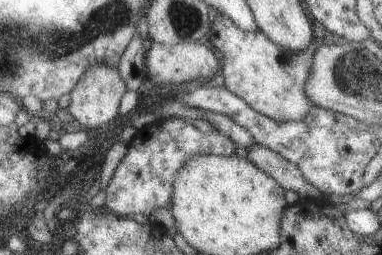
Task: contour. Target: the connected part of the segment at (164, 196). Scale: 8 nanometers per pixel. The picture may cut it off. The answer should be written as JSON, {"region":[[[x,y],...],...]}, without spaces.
{"region":[[[182,117],[159,118],[154,123],[137,129],[128,142],[126,153],[116,165],[104,189],[103,208],[116,216],[138,214],[146,217],[156,209],[170,209],[175,171],[194,154],[234,154],[234,145],[224,134],[216,130],[202,132],[186,123]]]}

